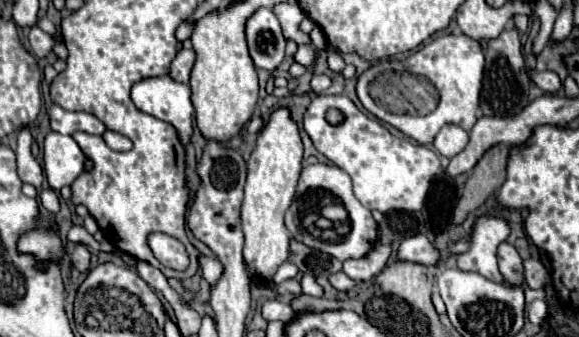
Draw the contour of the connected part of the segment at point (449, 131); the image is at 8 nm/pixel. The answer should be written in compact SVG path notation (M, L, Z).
M445 125L433 139L433 147L445 157L455 157L465 149L467 141L469 141L467 131L463 131L457 125Z

